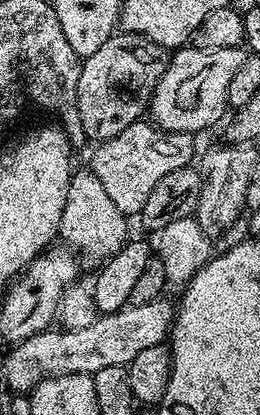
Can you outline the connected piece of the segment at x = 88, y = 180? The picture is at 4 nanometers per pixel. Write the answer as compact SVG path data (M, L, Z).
M77 168L68 184L66 207L62 207L59 240L83 260L85 257L88 261L103 263L129 240L128 225L129 218L118 211L118 207L114 207L110 195L106 195L106 190L102 188L102 183L98 183L98 175L94 175L91 168Z

